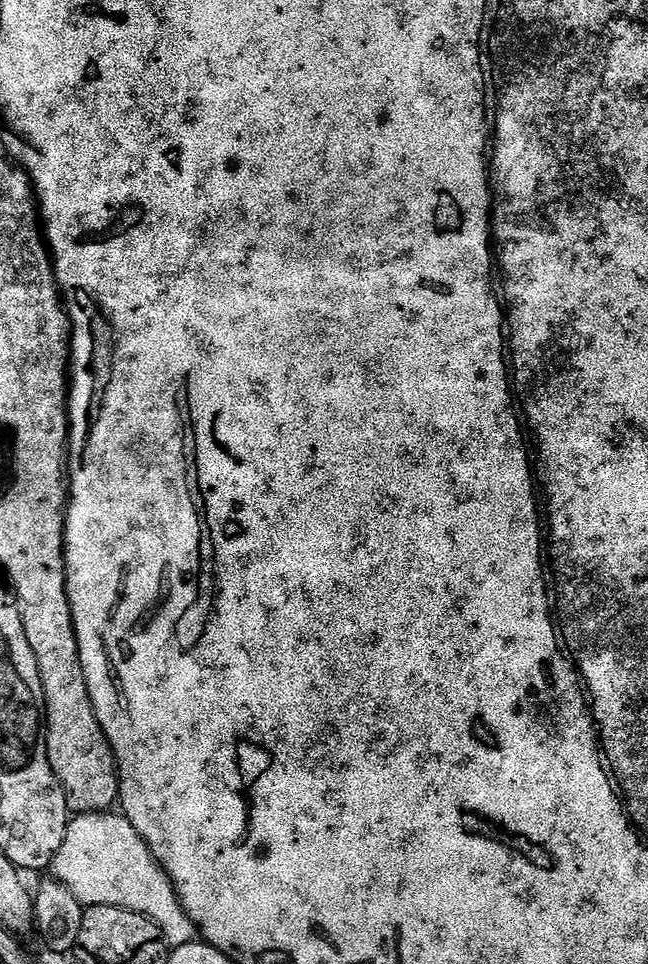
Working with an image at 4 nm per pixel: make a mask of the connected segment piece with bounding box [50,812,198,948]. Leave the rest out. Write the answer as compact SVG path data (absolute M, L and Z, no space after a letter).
M108 812L73 815L68 821L62 850L58 850L52 863L51 875L62 881L85 906L118 906L153 920L172 948L193 943L198 936L196 925L186 914L171 878L161 870L132 823L122 814L112 815Z

